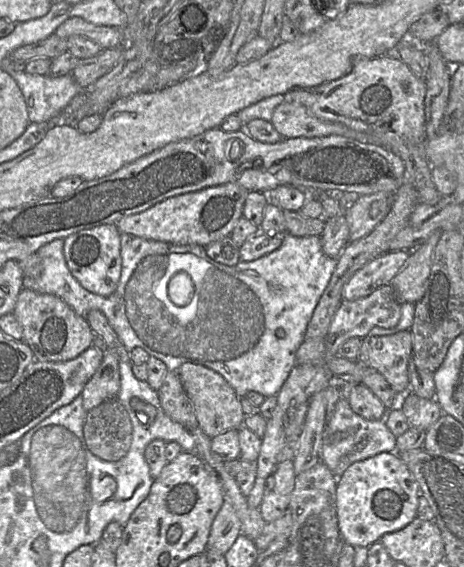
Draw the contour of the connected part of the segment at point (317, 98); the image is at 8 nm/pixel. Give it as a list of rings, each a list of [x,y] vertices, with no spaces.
[[[386,54],[358,58],[349,74],[318,86],[293,89],[283,97],[286,102],[305,106],[317,118],[373,136],[372,144],[386,148],[402,159],[404,181],[415,188],[419,203],[442,207],[443,197],[432,180],[432,166],[424,152],[425,94],[425,80],[416,77],[400,58]]]

